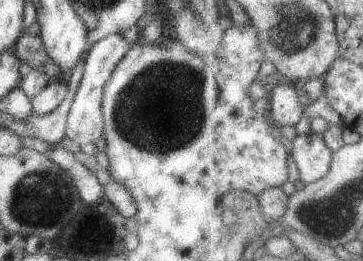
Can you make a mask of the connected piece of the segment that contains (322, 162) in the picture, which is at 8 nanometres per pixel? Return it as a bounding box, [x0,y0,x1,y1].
[290,132,335,183]

